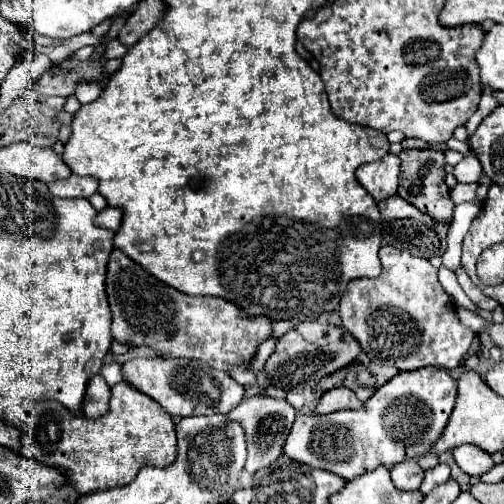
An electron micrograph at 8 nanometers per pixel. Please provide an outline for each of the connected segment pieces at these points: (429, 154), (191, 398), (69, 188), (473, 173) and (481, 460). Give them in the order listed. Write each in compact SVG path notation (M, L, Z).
M404 149L400 153L402 159L402 167L400 167L400 187L398 187L398 195L402 199L406 199L410 205L418 207L422 213L426 213L432 219L438 219L438 223L452 223L454 217L454 201L450 197L450 189L444 181L446 177L446 161L442 151L434 151L434 149Z
M134 359L122 365L124 379L160 403L168 415L214 415L230 413L244 397L244 387L230 375L188 359Z
M70 175L64 181L54 181L48 185L50 193L54 197L62 197L62 199L76 199L76 197L90 197L98 191L98 179L94 177L78 177L78 175Z
M472 151L454 167L454 177L460 183L476 183L480 175L482 175L482 165L478 163L478 157Z
M474 445L456 447L454 449L454 461L464 473L468 473L472 477L480 477L482 473L486 473L488 469L494 467L490 453L482 451L480 447L474 447Z

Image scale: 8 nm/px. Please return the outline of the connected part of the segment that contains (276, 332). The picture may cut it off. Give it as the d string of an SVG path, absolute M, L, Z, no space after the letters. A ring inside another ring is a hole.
M295 319L278 320L272 328L273 337L281 337L297 324Z

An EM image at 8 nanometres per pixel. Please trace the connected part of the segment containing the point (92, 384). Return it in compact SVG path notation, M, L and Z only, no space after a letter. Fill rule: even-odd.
M96 373L86 387L84 403L82 403L82 413L86 417L98 417L108 411L108 399L110 399L110 387L104 381L100 373Z

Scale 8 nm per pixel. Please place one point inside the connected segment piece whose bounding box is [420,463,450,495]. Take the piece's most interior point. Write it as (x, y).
(440, 474)

